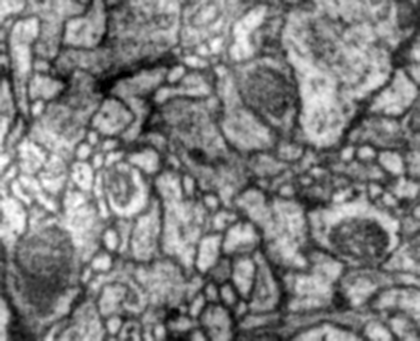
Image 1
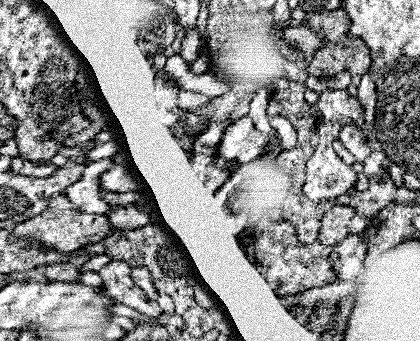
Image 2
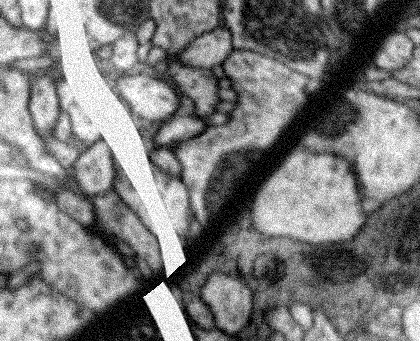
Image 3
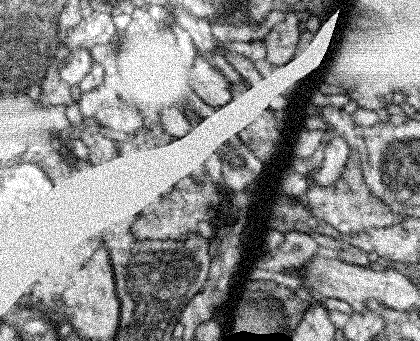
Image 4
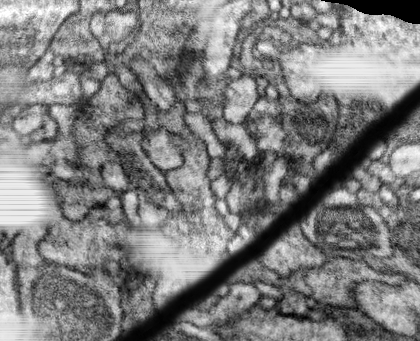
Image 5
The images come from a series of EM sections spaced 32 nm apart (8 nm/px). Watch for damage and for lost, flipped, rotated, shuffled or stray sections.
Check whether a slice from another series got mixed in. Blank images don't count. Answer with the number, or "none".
3

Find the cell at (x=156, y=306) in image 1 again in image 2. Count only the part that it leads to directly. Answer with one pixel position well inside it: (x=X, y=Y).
(x=172, y=260)

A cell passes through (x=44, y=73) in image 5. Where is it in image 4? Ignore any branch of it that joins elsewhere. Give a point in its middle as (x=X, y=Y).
(x=71, y=16)

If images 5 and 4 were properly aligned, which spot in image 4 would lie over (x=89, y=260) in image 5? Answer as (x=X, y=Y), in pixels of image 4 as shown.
(x=180, y=227)

